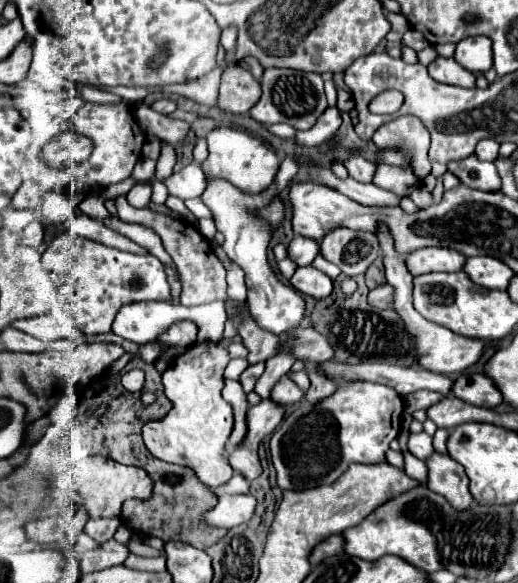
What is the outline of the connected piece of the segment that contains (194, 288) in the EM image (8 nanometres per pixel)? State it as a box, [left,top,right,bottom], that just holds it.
[115,195,227,305]

